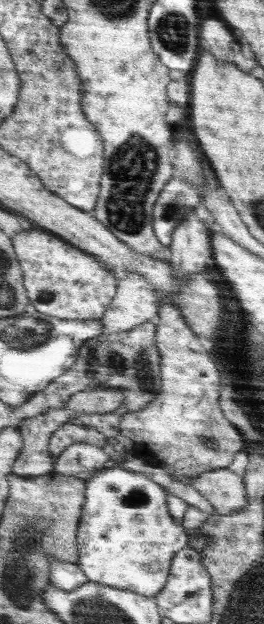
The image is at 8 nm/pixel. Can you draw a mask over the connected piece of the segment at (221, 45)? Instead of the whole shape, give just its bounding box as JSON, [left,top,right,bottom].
[199,19,233,61]

